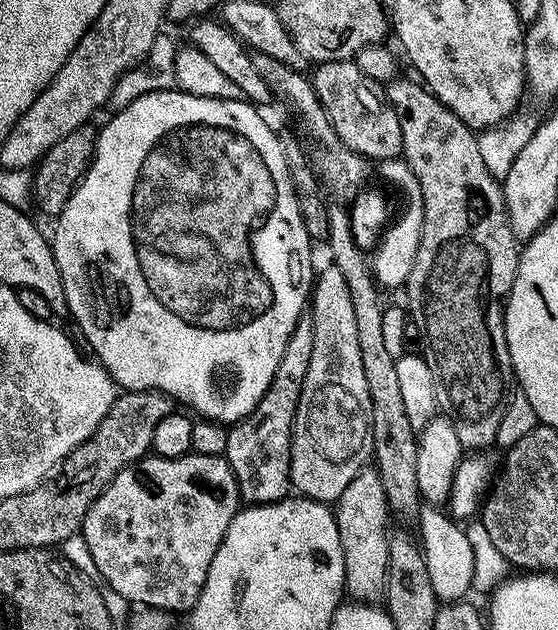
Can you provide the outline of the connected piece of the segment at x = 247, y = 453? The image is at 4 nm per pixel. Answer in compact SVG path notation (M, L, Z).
M304 311L297 319L297 327L293 327L289 335L285 355L281 355L273 382L266 389L261 403L247 417L228 428L224 457L233 467L240 500L244 504L271 504L290 494L292 431L305 376L309 371L309 363L313 360L314 330L314 316Z

